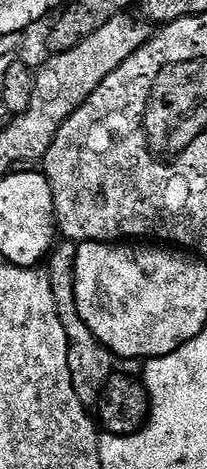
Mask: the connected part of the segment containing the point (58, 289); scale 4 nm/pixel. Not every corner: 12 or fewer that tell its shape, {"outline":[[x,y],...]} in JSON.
{"outline":[[77,248],[47,255],[55,313],[67,333],[75,393],[93,409],[115,373],[115,356],[79,317]]}

